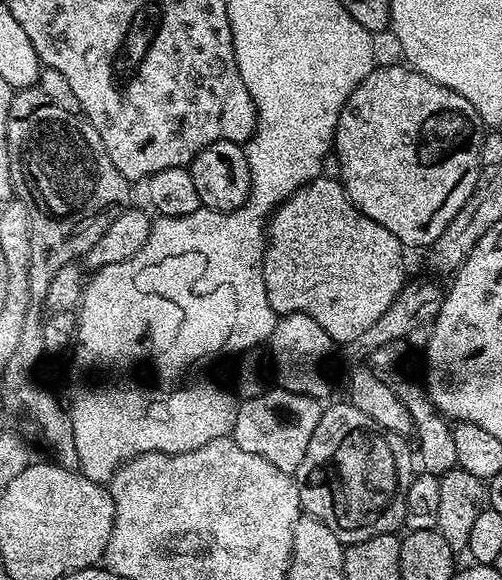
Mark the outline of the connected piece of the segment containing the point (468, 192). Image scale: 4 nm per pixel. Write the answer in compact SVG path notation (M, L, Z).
M380 65L372 70L354 89L354 93L344 103L342 113L338 117L334 140L334 155L340 158L338 178L344 184L344 192L352 198L352 204L363 215L378 221L378 225L382 225L382 229L390 229L390 233L394 233L394 237L398 237L398 241L405 248L421 247L421 249L427 249L432 246L434 241L440 240L442 233L452 224L454 217L462 209L462 205L466 205L469 197L476 192L482 179L482 175L480 176L480 171L482 172L480 154L482 153L482 141L485 134L486 128L478 109L474 109L474 105L470 105L470 101L466 101L466 97L454 93L454 89L438 85L432 79L421 75L419 71L413 71L407 65L401 65L401 67L383 67Z

